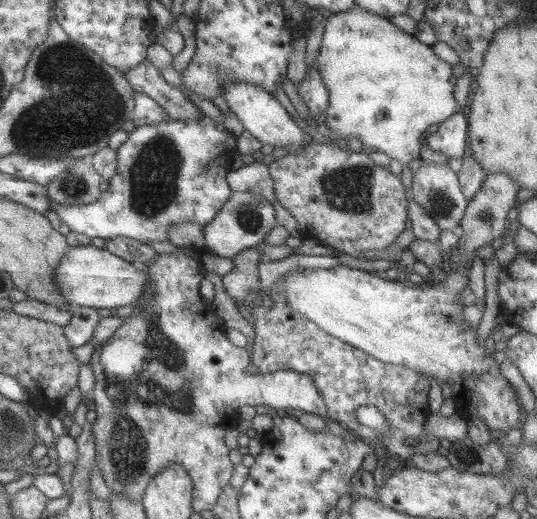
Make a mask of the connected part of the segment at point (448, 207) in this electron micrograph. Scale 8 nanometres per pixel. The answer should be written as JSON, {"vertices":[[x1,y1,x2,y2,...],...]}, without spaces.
{"vertices":[[422,164,413,172,411,194,413,202,421,206,427,217,430,217,441,231,454,231,460,225,466,210,466,200,458,184,458,176,453,173,449,165]]}

